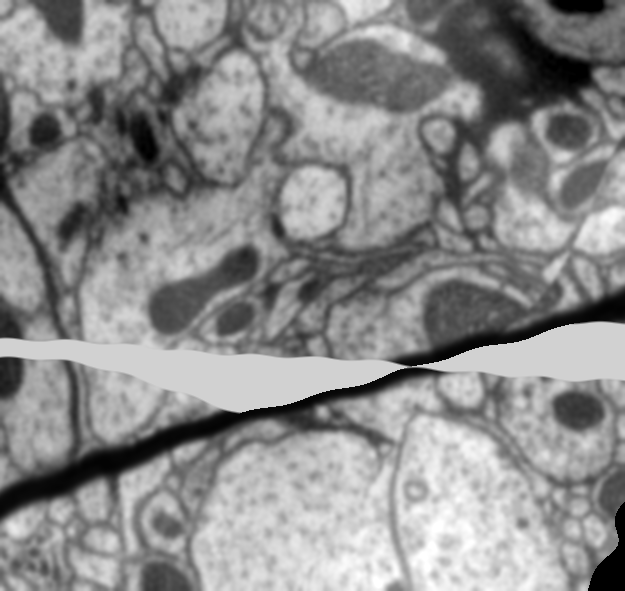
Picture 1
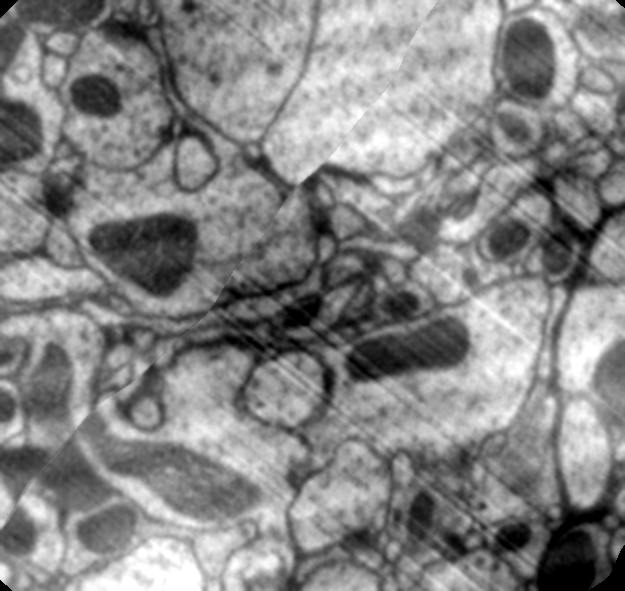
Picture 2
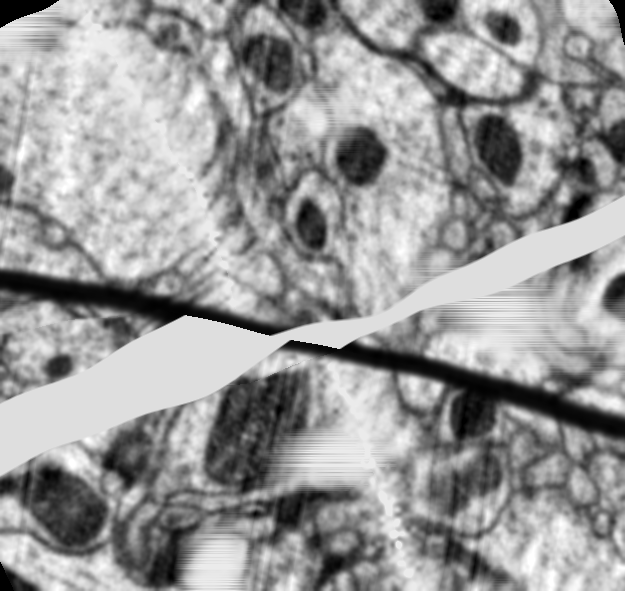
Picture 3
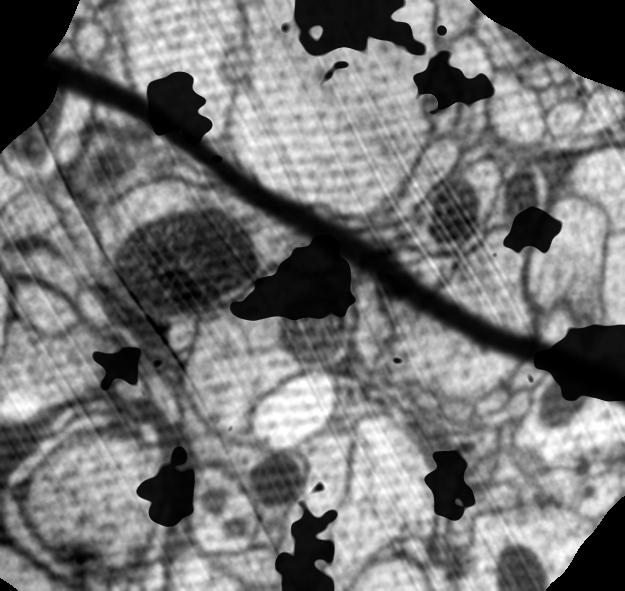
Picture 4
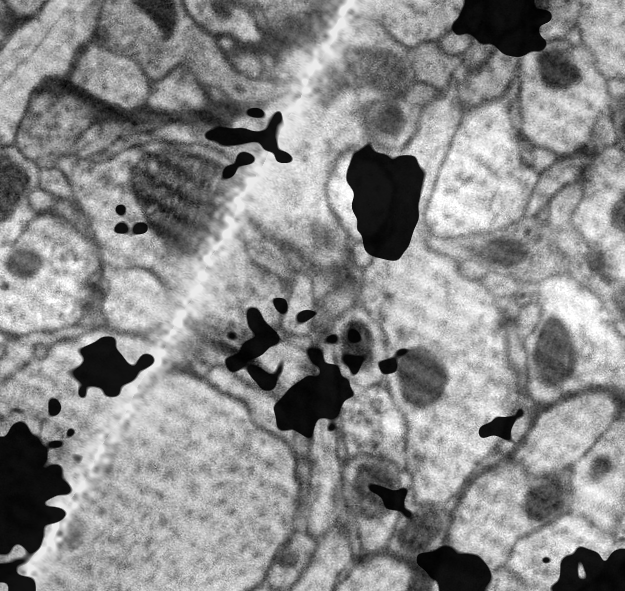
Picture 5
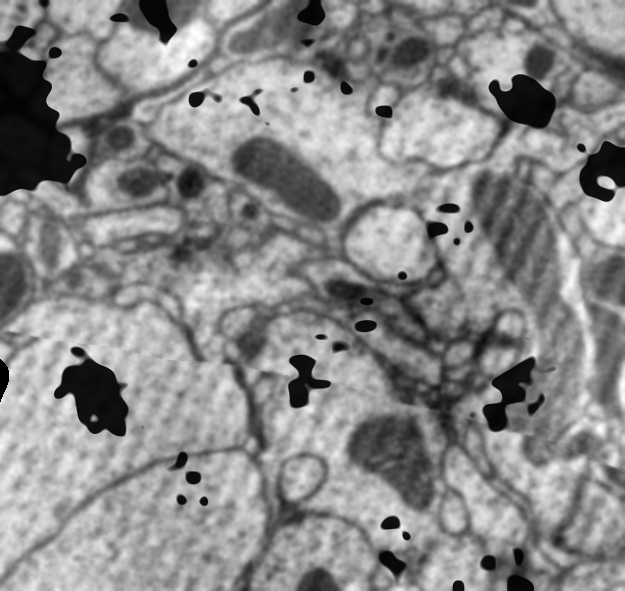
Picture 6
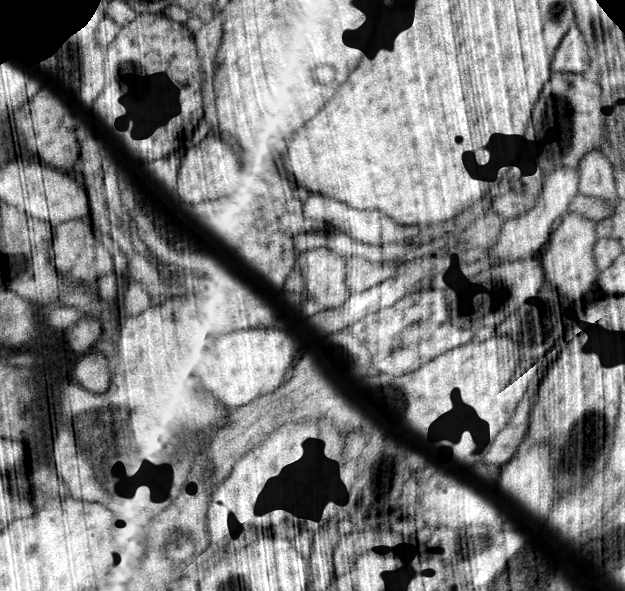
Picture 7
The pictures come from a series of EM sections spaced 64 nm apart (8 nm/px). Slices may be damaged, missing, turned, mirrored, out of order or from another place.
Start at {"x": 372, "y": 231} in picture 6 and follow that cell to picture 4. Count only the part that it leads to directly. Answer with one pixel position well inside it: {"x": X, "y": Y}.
{"x": 302, "y": 407}

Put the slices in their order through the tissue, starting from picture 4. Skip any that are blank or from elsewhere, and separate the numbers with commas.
4, 3, 5, 7, 1, 2, 6

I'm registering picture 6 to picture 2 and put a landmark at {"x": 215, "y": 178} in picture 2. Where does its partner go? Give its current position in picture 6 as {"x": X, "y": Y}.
{"x": 296, "y": 452}

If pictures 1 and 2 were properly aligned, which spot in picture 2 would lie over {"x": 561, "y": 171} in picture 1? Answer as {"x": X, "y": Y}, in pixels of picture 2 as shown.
{"x": 16, "y": 373}

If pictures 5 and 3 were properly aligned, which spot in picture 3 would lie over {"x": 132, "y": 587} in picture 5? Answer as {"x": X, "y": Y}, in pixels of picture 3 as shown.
{"x": 36, "y": 107}

